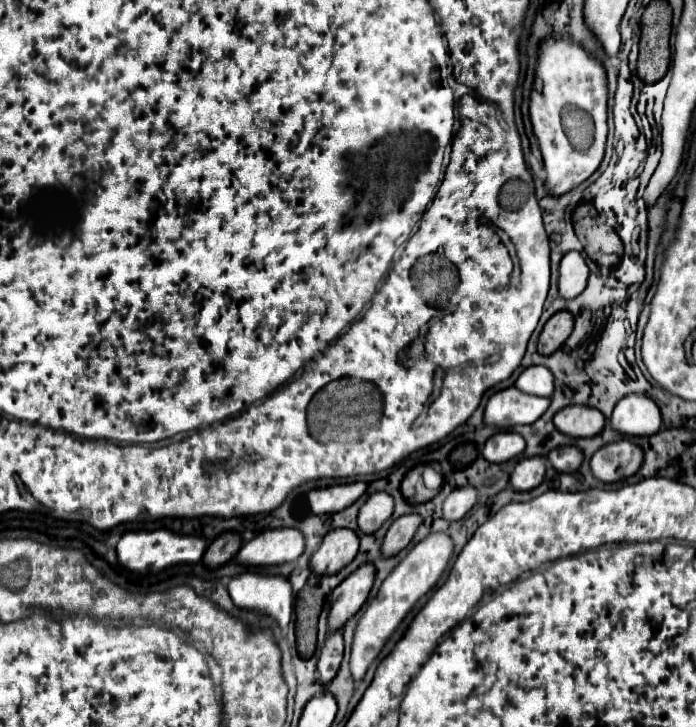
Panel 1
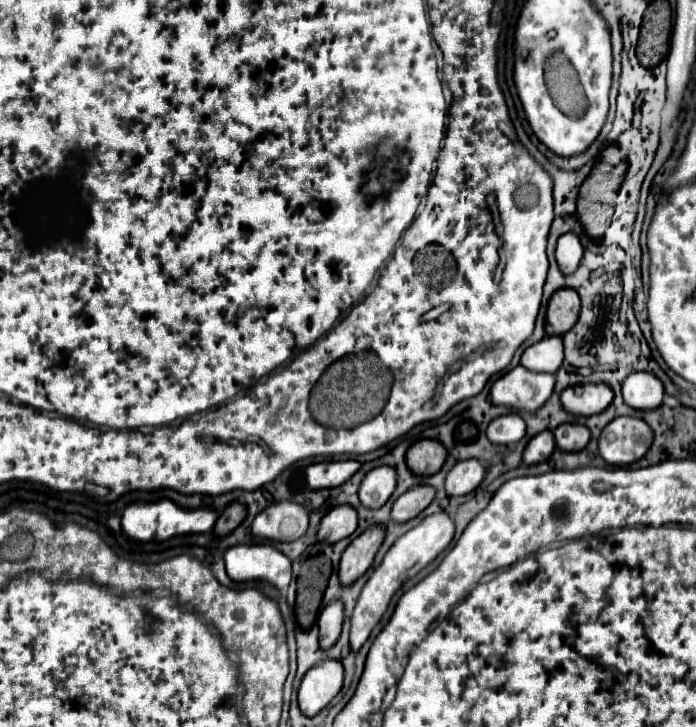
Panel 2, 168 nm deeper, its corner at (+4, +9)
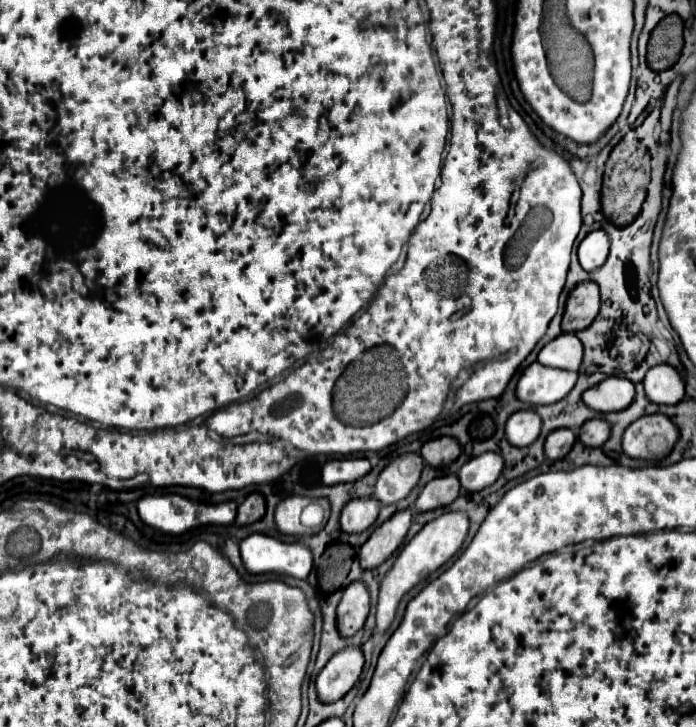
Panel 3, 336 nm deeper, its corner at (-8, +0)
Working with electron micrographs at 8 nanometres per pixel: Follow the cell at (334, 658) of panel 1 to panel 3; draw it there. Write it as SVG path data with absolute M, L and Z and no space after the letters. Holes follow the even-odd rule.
M352 581L340 599L338 605L338 629L344 637L354 635L358 629L362 629L366 617L370 611L370 593L364 585L364 581Z

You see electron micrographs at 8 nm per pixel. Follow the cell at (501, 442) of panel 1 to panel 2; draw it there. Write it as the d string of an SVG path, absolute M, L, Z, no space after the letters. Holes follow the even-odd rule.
M506 414L492 420L488 426L488 440L492 444L514 444L526 434L526 424L518 414Z

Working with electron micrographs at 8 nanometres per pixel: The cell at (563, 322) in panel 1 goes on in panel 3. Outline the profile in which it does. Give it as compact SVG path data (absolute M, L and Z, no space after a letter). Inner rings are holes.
M582 281L576 285L566 301L566 313L562 319L562 331L576 333L586 329L600 311L600 289L594 281Z

